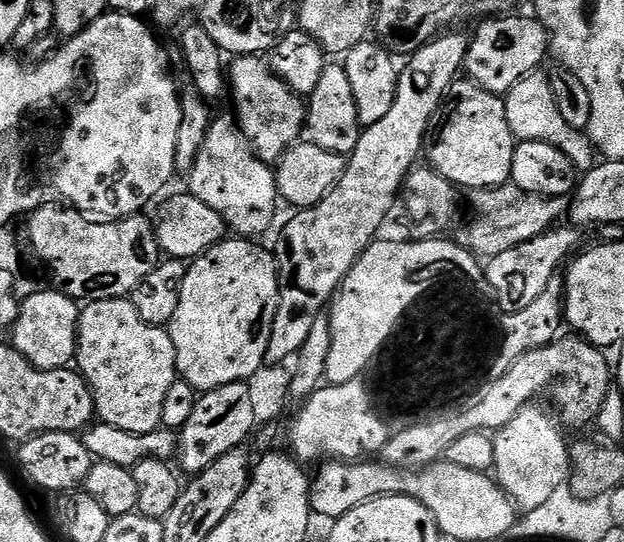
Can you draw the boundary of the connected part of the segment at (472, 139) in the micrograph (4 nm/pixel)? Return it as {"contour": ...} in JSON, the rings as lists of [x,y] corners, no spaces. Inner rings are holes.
{"contour":[[[452,80],[441,116],[427,134],[426,164],[460,190],[496,189],[511,180],[511,163],[517,138],[511,134],[504,102],[474,81],[462,80]]]}

